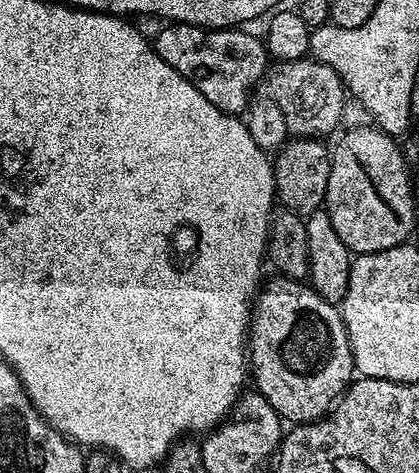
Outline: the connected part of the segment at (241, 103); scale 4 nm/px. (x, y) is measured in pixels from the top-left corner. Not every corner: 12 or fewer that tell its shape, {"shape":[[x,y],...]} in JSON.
{"shape":[[166,24],[154,51],[226,114],[268,70],[263,39]]}

